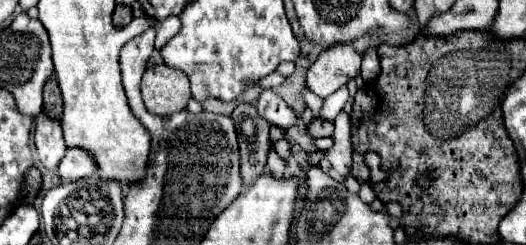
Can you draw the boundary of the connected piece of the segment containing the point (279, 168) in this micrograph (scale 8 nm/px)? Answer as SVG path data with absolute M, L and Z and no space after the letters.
M270 149L270 153L268 153L268 171L274 173L276 177L282 177L284 167L286 167L286 161L276 153L276 149Z

